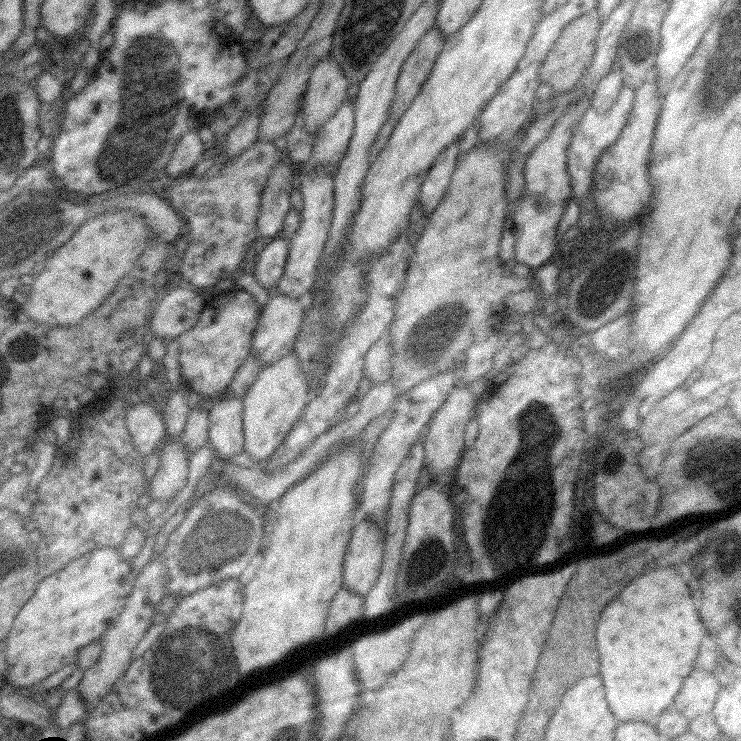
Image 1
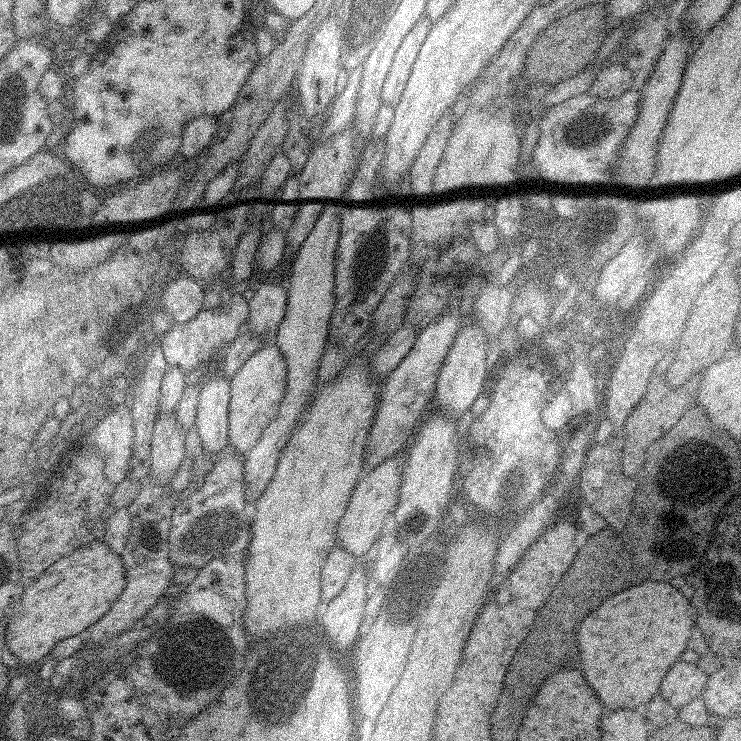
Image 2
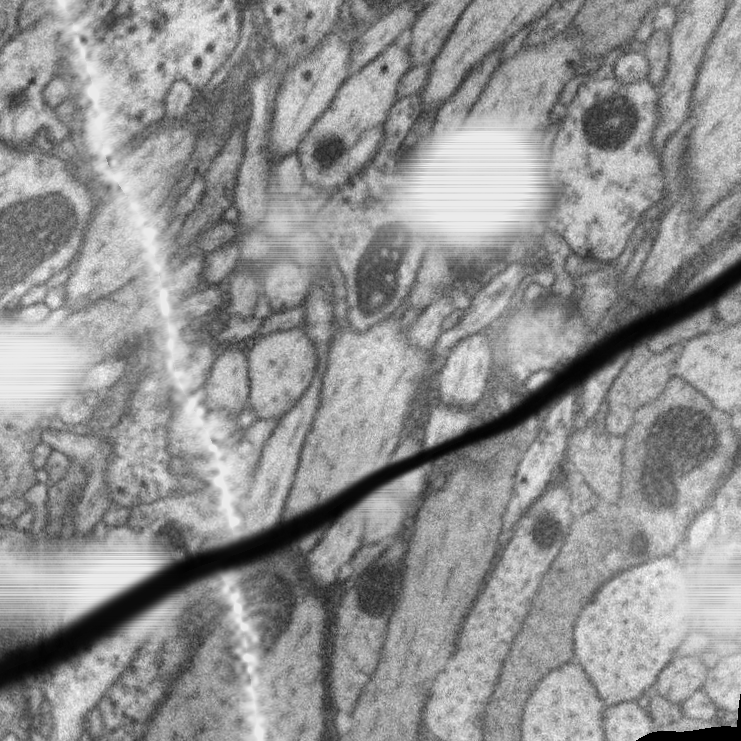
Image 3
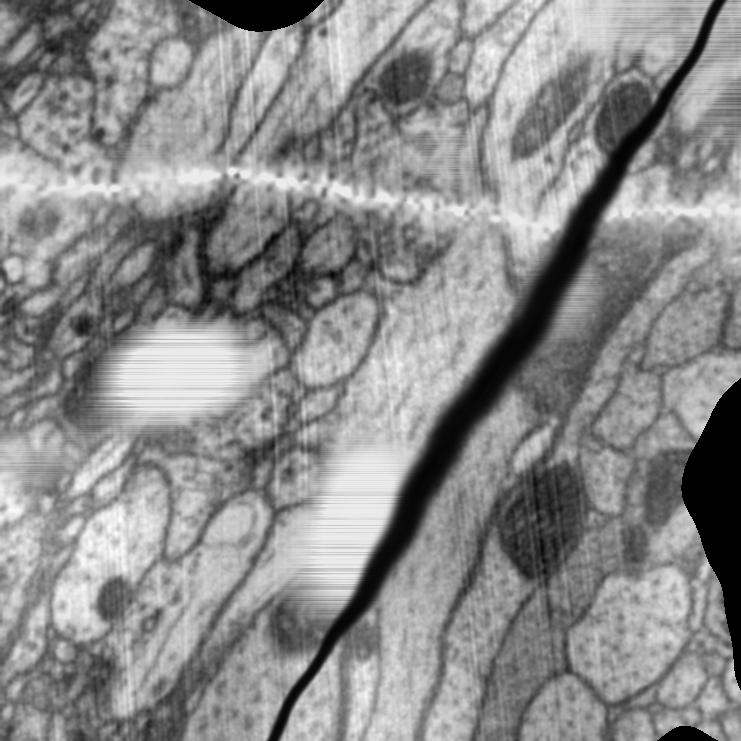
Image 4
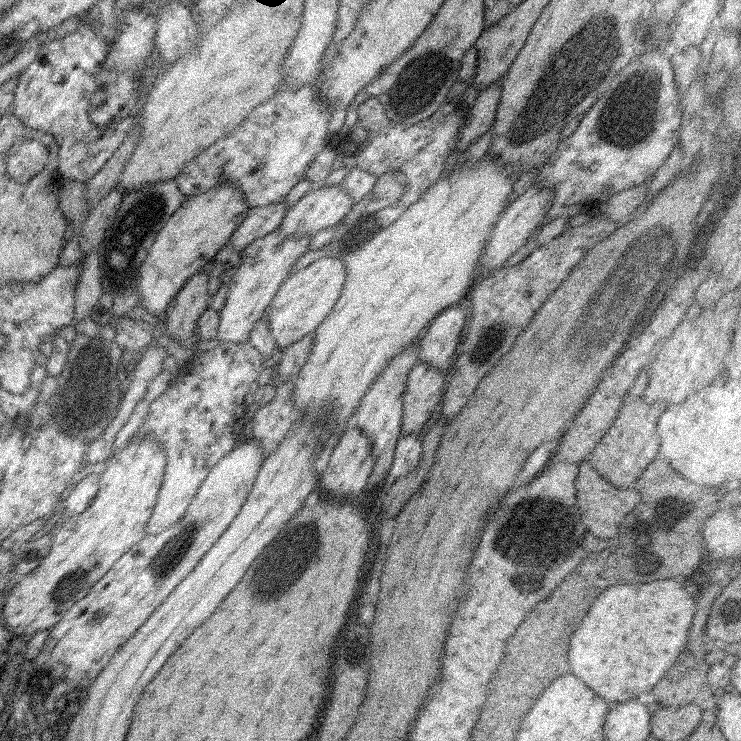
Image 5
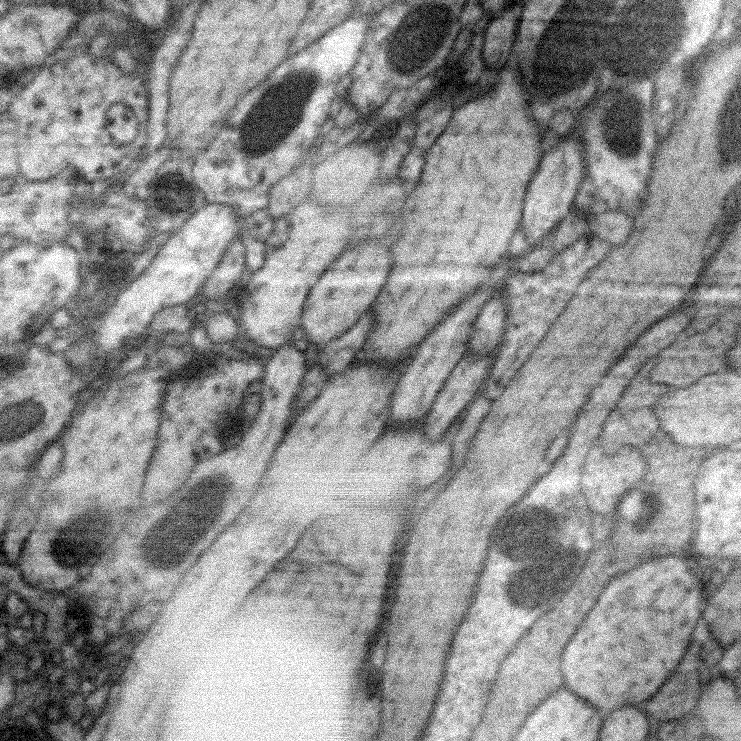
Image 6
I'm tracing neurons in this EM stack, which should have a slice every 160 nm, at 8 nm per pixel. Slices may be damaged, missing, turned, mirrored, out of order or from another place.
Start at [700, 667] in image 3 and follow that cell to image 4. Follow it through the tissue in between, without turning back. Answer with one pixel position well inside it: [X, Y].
[679, 687]

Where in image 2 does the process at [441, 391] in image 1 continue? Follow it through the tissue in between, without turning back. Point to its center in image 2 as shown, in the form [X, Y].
[407, 393]

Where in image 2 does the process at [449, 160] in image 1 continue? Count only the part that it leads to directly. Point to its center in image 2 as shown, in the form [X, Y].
[421, 176]

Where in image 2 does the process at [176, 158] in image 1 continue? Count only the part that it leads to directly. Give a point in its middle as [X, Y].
[201, 132]

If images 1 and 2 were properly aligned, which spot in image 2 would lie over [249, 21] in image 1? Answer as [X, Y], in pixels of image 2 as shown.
[263, 28]

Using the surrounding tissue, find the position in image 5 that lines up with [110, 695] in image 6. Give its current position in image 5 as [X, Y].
[74, 714]

